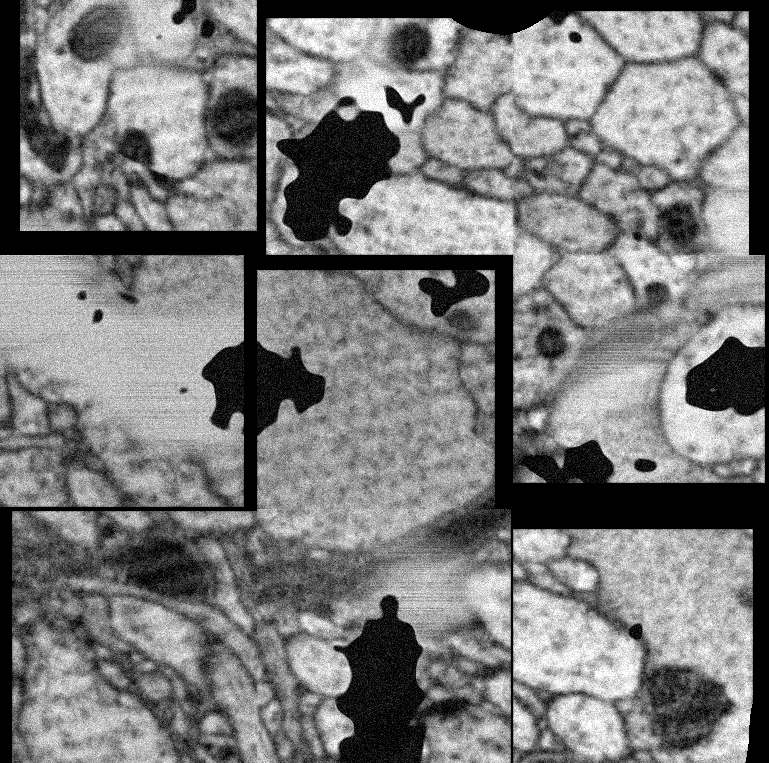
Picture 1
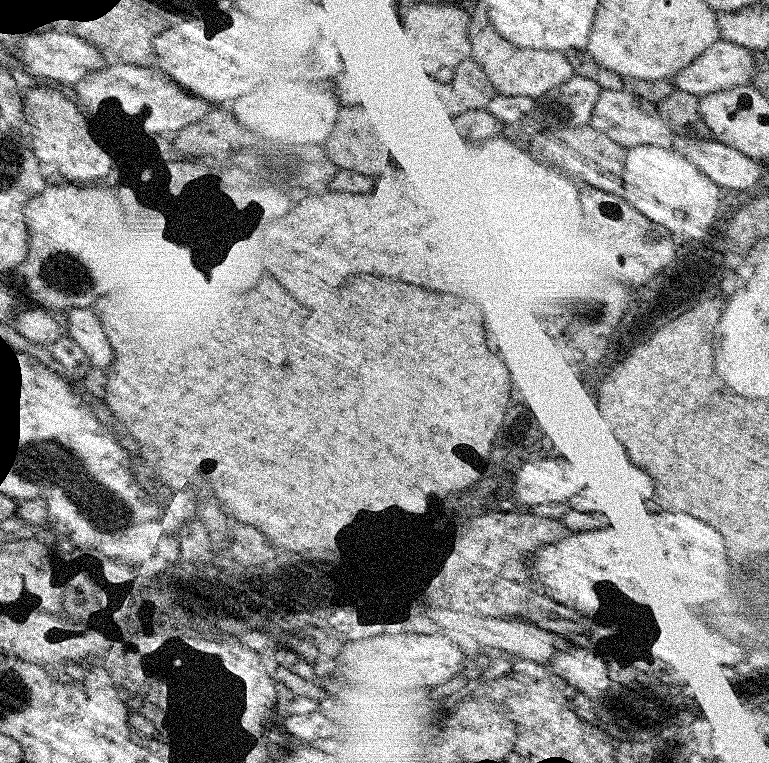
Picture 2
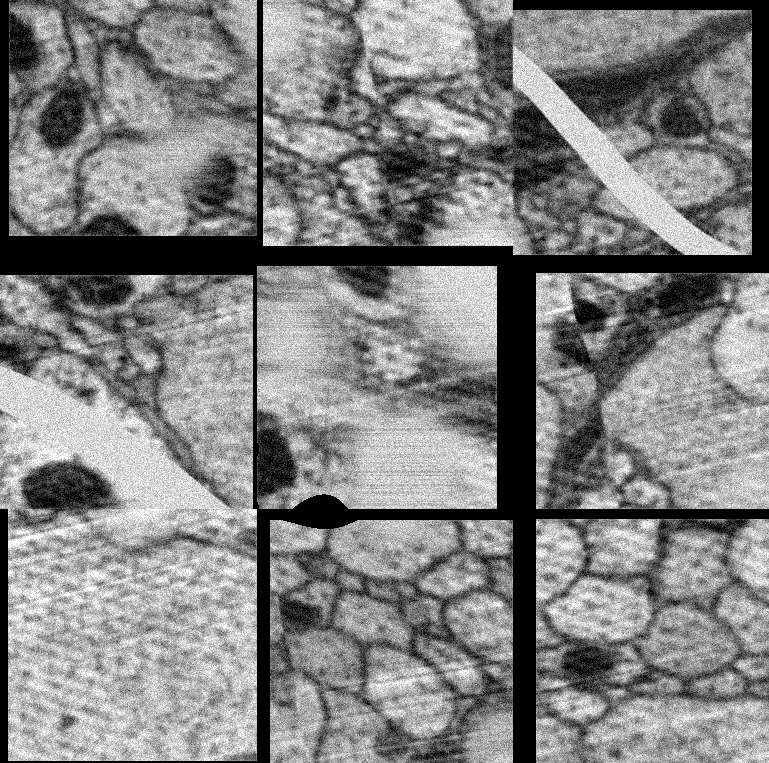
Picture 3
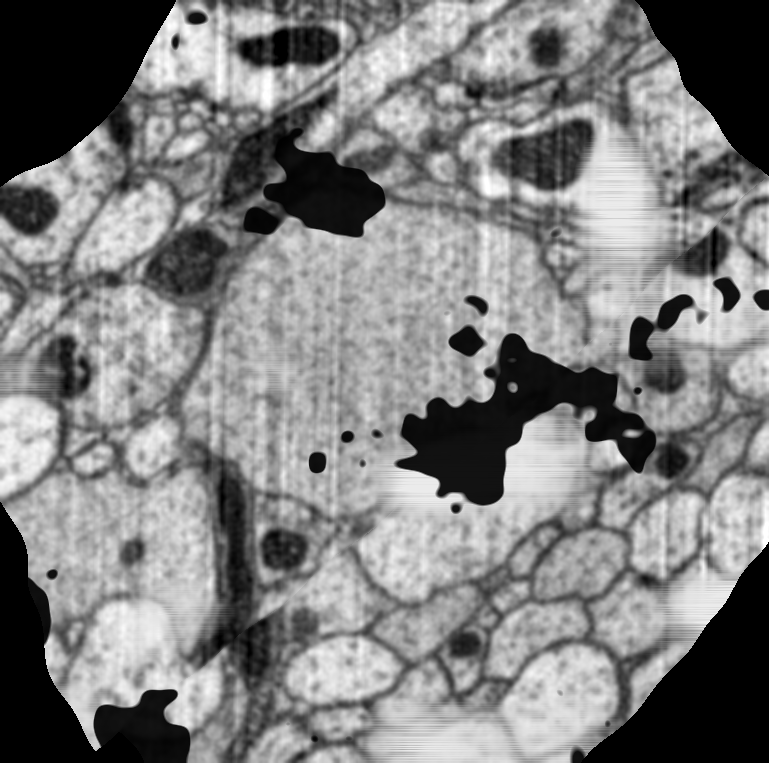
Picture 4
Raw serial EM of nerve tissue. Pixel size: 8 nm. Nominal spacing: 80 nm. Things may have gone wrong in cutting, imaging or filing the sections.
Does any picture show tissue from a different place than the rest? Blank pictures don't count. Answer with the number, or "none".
none

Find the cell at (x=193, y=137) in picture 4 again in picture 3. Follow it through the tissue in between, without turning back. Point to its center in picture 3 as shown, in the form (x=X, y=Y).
(x=596, y=229)

